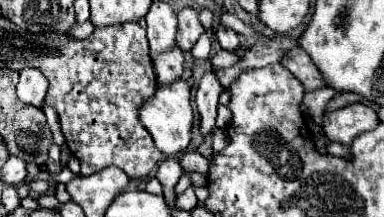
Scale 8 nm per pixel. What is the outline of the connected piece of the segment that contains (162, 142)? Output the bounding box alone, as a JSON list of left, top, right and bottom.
[139,79,195,157]

